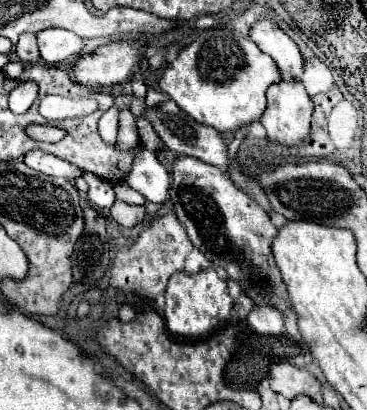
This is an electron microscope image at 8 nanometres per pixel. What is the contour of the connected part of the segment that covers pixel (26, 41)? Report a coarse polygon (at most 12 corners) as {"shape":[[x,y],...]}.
{"shape":[[20,35],[16,55],[22,63],[40,61],[36,35]]}

